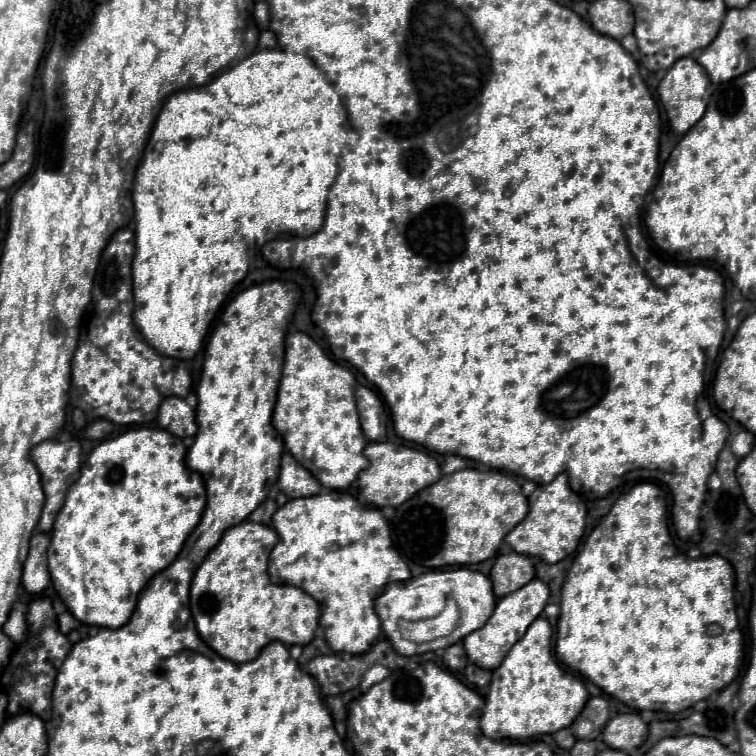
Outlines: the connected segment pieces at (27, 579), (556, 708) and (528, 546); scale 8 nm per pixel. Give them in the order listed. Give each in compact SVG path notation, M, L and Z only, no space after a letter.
M35 533L31 537L31 549L27 561L23 565L23 587L31 595L39 595L49 585L49 571L47 571L47 547L49 547L49 533Z
M545 617L535 619L527 633L511 647L505 661L493 671L489 693L485 699L485 709L481 715L481 731L491 739L529 739L545 733L555 733L569 727L575 717L581 713L583 705L589 699L585 685L575 679L571 673L563 671L551 653L551 625Z
M567 473L557 475L551 483L539 485L529 495L529 513L527 517L505 537L505 543L513 547L513 551L529 557L539 557L545 563L557 563L571 555L585 531L585 503L575 495L569 487Z

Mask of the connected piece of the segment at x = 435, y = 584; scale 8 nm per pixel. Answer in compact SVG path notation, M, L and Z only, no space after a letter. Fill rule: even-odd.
M449 569L449 571L427 571L419 577L413 577L409 581L397 581L397 583L389 583L385 587L385 593L381 597L375 599L375 611L381 619L381 627L385 637L391 641L393 649L399 655L411 657L411 655L421 655L427 651L437 651L437 649L447 649L455 643L459 643L463 637L467 637L471 631L477 631L479 627L483 627L483 623L487 623L487 619L491 617L491 611L495 609L495 595L491 591L491 581L489 577L485 577L479 571L471 571L471 569ZM453 597L461 609L461 619L459 619L459 627L441 639L433 639L427 643L413 643L413 641L405 641L399 635L399 619L407 619L407 621L417 621L417 619L427 619L427 617L435 617L443 611L445 607L445 599Z

